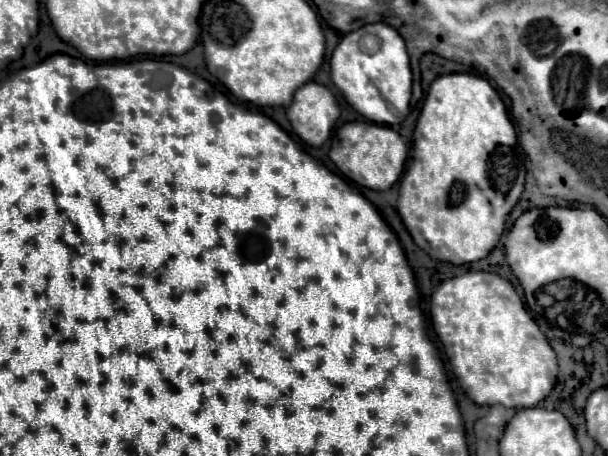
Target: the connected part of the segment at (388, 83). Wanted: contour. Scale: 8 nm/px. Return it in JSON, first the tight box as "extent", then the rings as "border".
{"extent":[331,24,413,126],"border":[[[365,24],[359,30],[345,34],[331,56],[331,78],[333,78],[333,84],[343,92],[345,100],[371,122],[393,126],[403,122],[409,114],[411,80],[413,80],[411,68],[409,68],[409,56],[407,56],[403,38],[389,24]]]}

